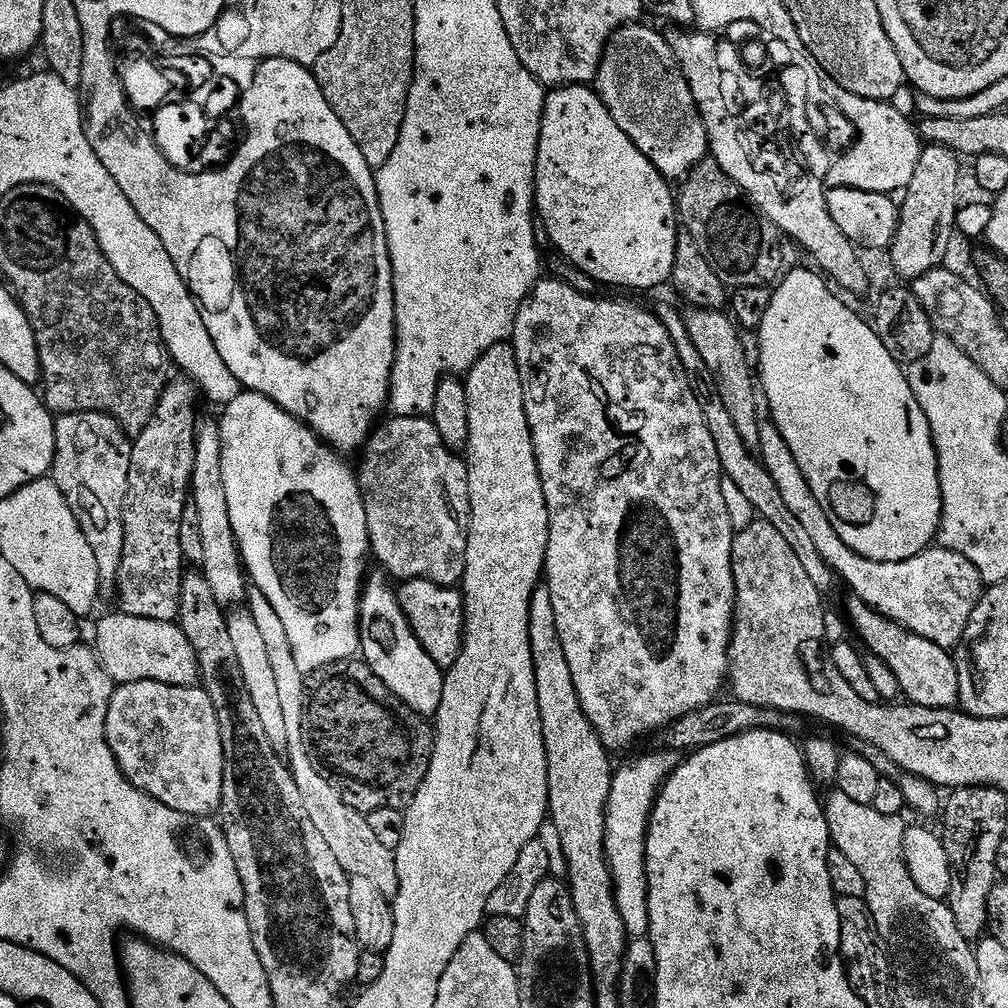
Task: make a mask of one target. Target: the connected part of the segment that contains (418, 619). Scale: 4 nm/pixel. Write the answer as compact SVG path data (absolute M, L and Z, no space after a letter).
M406 580L395 589L402 614L410 622L418 642L434 658L441 670L447 670L458 662L458 654L464 648L464 597L456 588L444 588L429 580Z

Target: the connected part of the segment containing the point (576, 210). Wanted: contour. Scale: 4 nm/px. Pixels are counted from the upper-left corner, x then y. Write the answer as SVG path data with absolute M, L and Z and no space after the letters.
M565 86L552 88L544 97L544 117L542 118L542 130L538 142L538 158L536 159L536 207L542 232L552 239L552 244L565 256L571 267L586 273L597 285L613 284L616 288L656 288L659 284L667 285L672 279L674 270L674 258L676 257L676 238L678 235L678 200L674 195L674 188L669 181L656 169L654 162L646 158L630 142L626 134L614 122L608 107L600 101L599 95L588 86Z

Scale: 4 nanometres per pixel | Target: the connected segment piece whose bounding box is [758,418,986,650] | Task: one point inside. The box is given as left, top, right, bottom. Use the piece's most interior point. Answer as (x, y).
(933, 594)

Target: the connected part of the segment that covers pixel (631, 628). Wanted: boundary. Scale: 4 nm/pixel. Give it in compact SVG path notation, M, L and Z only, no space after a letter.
M537 280L532 293L518 310L510 343L522 374L526 418L530 422L532 445L548 507L550 538L546 546L544 576L550 599L554 601L558 638L562 638L562 650L566 650L566 663L574 677L574 690L578 690L582 710L586 718L590 718L590 726L594 726L604 747L609 753L616 754L623 748L634 747L639 740L655 732L663 733L684 715L715 701L723 688L725 691L732 622L736 619L736 587L732 569L734 533L726 502L722 498L722 482L726 477L719 464L717 447L691 389L690 378L659 315L652 313L651 316L646 309L627 304L624 300L595 300L595 295L574 290L571 284L560 280Z

